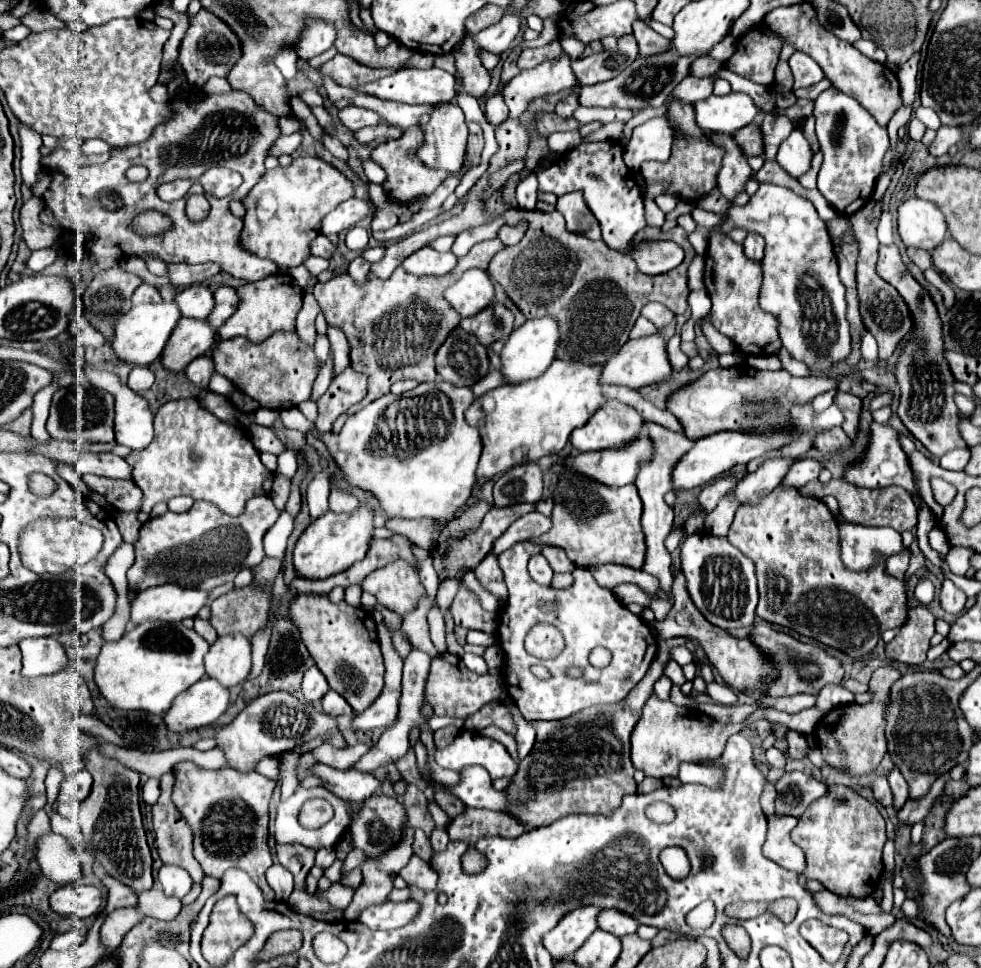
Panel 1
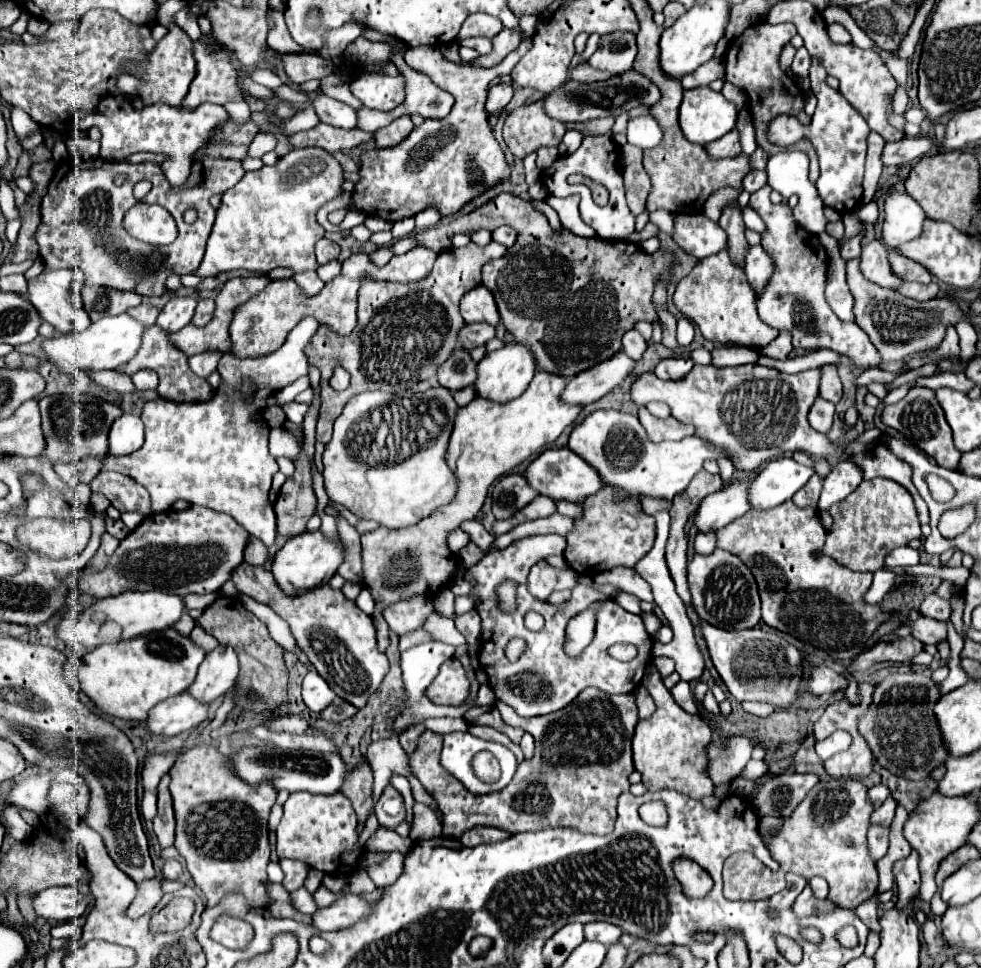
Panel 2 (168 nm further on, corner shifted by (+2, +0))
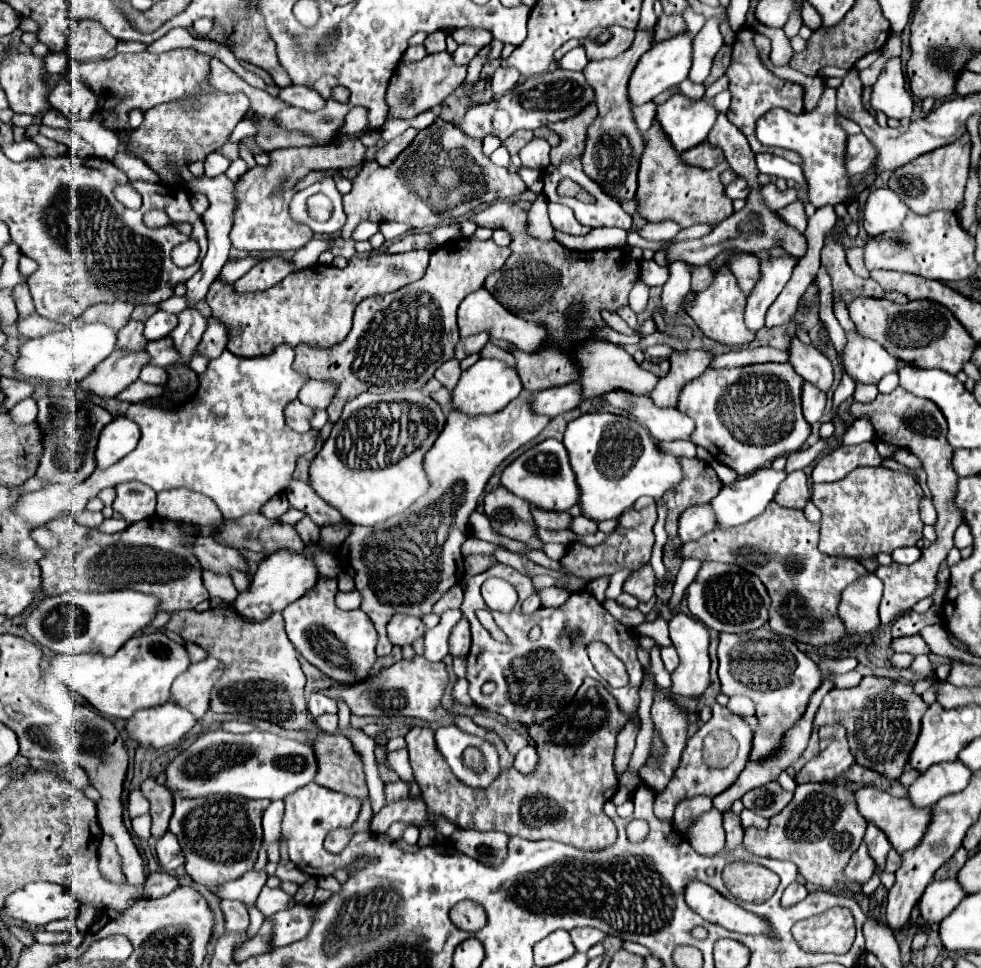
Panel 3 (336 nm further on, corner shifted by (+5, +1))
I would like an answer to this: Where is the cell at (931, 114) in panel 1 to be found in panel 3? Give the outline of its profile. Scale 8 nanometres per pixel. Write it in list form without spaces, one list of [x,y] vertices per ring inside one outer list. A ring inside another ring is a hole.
[[[899,58],[891,60],[883,70],[883,74],[879,76],[879,80],[873,84],[871,108],[885,112],[887,118],[895,118],[899,122],[911,118],[913,98],[905,88]]]

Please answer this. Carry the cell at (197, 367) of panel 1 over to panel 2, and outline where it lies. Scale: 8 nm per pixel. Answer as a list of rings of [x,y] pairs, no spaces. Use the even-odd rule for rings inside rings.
[[[206,351],[200,355],[194,355],[188,359],[190,369],[198,375],[198,377],[208,377],[212,371],[216,371],[216,365],[220,361],[220,353],[218,351]]]

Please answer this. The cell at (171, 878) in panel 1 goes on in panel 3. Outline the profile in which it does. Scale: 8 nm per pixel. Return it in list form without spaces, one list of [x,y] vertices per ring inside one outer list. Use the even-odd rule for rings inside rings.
[[[167,832],[155,846],[157,850],[157,860],[159,860],[159,866],[165,870],[165,872],[171,872],[175,868],[179,868],[183,862],[185,862],[185,856],[181,852],[181,846],[177,842],[177,838]]]

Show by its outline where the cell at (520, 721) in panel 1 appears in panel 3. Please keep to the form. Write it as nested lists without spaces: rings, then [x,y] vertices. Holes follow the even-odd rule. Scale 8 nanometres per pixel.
[[[527,746],[527,748],[523,748],[523,750],[517,752],[513,766],[515,766],[519,772],[527,774],[527,772],[533,772],[533,770],[535,770],[535,764],[537,764],[537,752],[535,752],[533,746]]]

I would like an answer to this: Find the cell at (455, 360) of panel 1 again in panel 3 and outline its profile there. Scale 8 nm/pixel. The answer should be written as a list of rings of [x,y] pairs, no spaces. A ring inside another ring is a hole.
[[[451,358],[447,362],[443,362],[439,366],[439,370],[435,370],[435,378],[447,388],[447,390],[453,390],[461,378],[461,366],[459,366],[459,360]]]

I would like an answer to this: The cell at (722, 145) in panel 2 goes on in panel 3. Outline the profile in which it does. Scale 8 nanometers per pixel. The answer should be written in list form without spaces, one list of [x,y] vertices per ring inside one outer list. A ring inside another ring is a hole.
[[[699,144],[687,152],[683,152],[683,160],[687,164],[699,166],[699,168],[715,168],[723,160],[723,150],[715,148],[711,144]]]

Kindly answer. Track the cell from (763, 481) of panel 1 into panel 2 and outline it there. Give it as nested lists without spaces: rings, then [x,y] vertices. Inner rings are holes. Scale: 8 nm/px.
[[[750,479],[734,481],[734,485],[726,485],[718,493],[710,493],[702,499],[696,509],[692,525],[696,531],[718,531],[726,527],[730,521],[742,517],[750,505],[746,505],[746,485]]]

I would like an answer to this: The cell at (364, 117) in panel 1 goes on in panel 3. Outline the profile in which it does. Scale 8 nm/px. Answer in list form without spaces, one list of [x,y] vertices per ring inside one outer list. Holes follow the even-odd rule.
[[[293,84],[293,86],[283,88],[281,100],[285,100],[291,106],[299,106],[299,108],[311,110],[311,112],[325,108],[325,100],[317,92],[313,92],[311,88],[307,88],[303,84]]]

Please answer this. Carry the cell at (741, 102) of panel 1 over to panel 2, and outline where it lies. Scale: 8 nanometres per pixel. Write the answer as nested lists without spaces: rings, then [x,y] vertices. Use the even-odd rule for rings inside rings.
[[[696,87],[684,91],[678,107],[678,123],[684,137],[696,145],[708,145],[726,135],[736,125],[738,109],[726,101],[722,93],[710,87]]]

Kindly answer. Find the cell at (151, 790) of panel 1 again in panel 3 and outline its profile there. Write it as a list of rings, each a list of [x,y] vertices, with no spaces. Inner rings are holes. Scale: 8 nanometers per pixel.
[[[147,812],[147,814],[143,814],[143,816],[133,818],[131,826],[133,826],[133,834],[135,834],[137,838],[147,840],[147,838],[151,836],[151,834],[149,834],[149,828],[151,828],[151,816],[149,816],[149,812]]]

